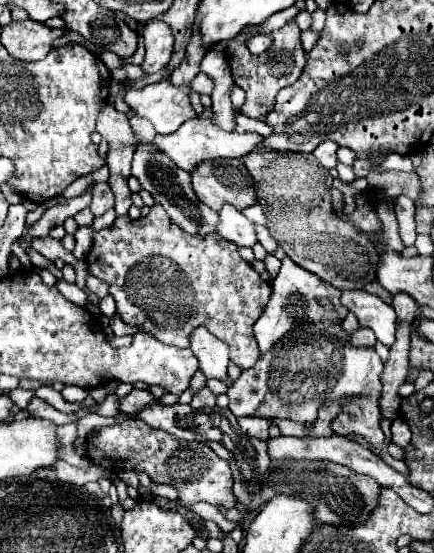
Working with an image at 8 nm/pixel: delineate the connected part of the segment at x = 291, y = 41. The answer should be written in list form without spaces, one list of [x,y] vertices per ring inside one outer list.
[[[293,19],[289,23],[285,23],[281,29],[269,33],[273,43],[271,43],[267,53],[253,55],[247,49],[247,41],[249,41],[249,37],[259,35],[259,33],[261,31],[257,31],[257,33],[239,33],[235,39],[231,39],[227,43],[227,59],[231,63],[231,73],[233,73],[235,83],[247,93],[247,99],[245,99],[245,105],[241,107],[241,113],[251,117],[251,119],[263,121],[265,115],[273,109],[275,95],[279,93],[279,89],[283,89],[287,85],[293,85],[299,79],[299,75],[301,75],[301,71],[307,63],[307,57],[305,57],[305,51],[301,47],[301,39],[299,39],[301,31],[299,31],[299,27]]]

